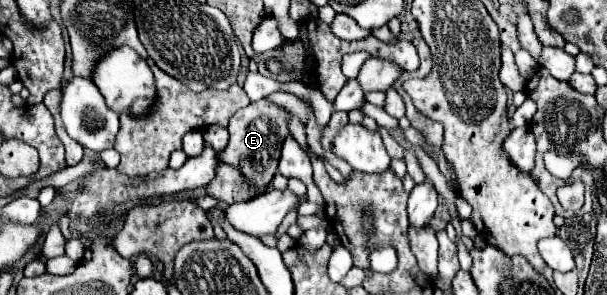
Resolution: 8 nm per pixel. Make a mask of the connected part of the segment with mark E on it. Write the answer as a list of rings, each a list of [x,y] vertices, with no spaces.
[[[267,98],[251,102],[249,106],[235,112],[229,120],[229,144],[225,152],[219,152],[219,160],[229,166],[237,166],[245,176],[249,176],[249,180],[253,180],[253,184],[265,188],[277,172],[281,146],[289,134],[289,112],[285,108]]]

